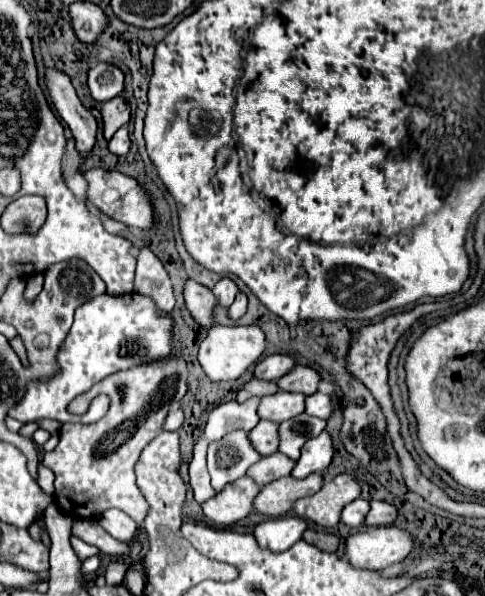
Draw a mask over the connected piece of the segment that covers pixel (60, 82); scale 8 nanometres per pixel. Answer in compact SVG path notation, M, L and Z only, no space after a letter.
M45 69L45 83L59 117L69 125L75 137L77 151L87 153L95 145L95 133L97 133L95 117L81 105L71 85L71 79L63 71Z

